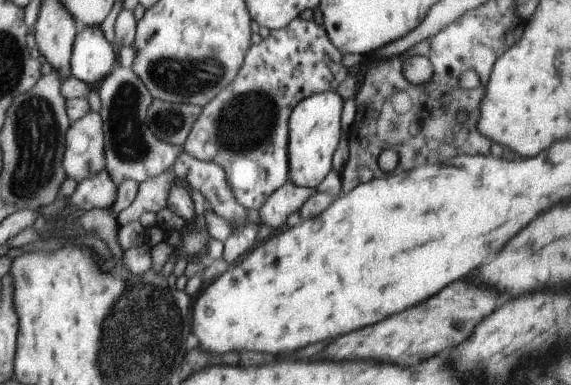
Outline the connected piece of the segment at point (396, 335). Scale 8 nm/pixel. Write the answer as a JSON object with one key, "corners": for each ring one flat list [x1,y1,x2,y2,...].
{"corners":[[458,280,440,290,436,296,428,298,426,302,404,310,402,314,390,316,374,326,366,326,352,334,336,338,332,344,326,346,322,352,324,360,340,362,340,360,378,360,378,362,392,362,400,368,418,366,422,360,428,360,440,352,448,352,450,348,458,346,474,326,488,314,492,314,496,306,496,290,468,286,468,282]]}

